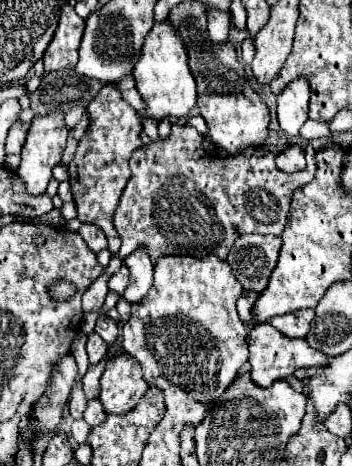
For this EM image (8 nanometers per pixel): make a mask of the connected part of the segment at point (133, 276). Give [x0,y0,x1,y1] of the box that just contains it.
[122,249,152,303]

